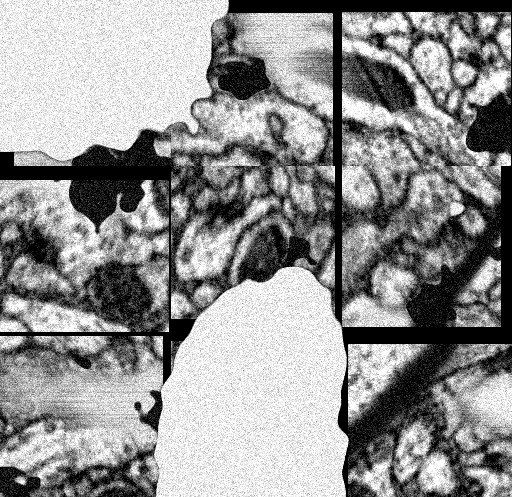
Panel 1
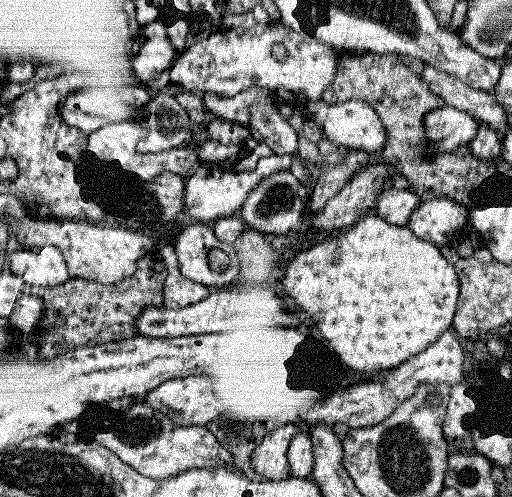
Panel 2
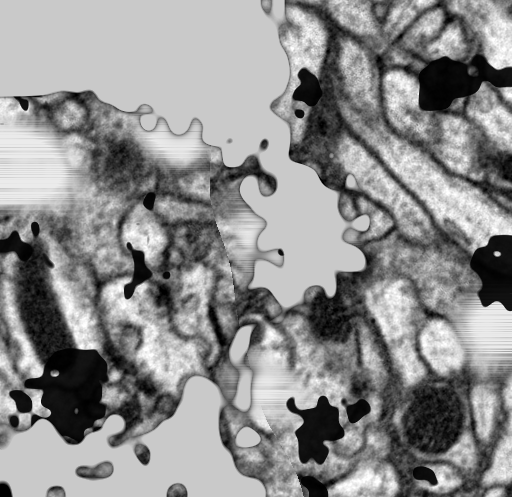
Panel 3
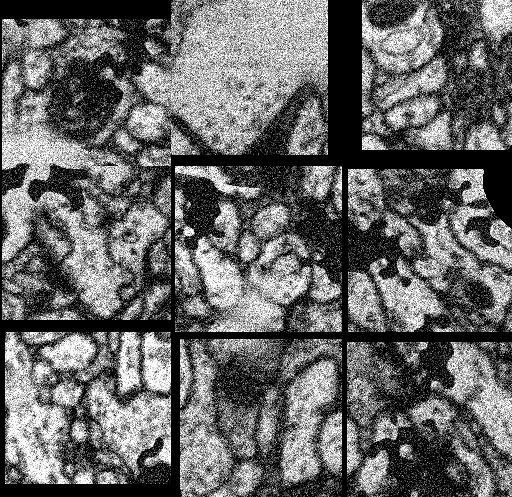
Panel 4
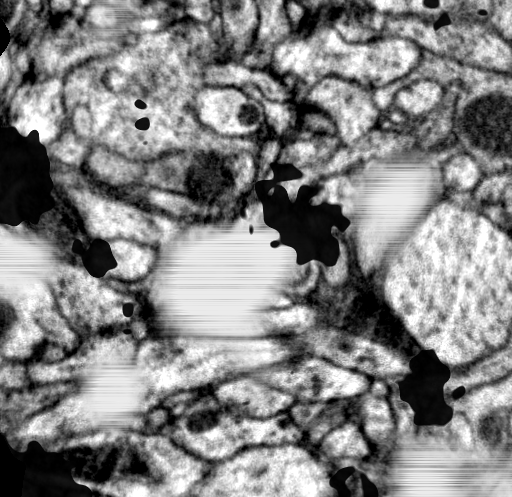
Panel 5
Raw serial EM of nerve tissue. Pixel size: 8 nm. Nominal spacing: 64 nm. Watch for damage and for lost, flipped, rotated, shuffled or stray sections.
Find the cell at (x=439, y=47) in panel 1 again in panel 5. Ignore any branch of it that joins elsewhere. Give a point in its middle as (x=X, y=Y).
(x=511, y=17)

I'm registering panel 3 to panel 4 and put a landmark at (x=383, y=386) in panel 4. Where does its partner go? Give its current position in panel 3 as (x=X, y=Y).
(x=459, y=283)

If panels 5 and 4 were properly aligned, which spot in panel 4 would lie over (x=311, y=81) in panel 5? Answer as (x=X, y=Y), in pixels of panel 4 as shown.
(x=119, y=271)

